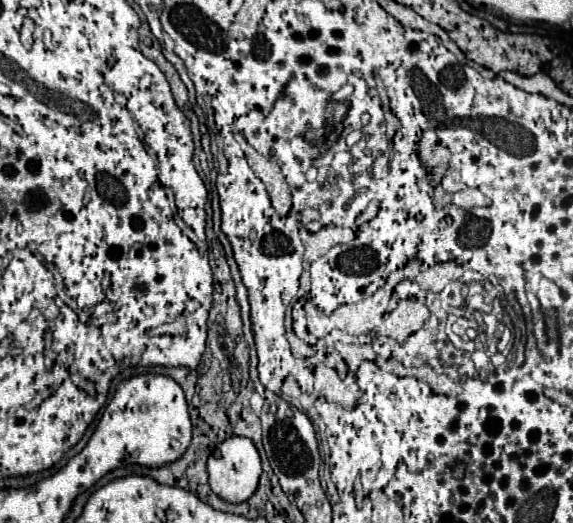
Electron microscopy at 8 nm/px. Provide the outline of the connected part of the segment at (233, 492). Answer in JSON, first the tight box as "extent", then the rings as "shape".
{"extent":[208,437,262,503],"shape":[[[228,437],[224,439],[208,457],[208,475],[210,475],[210,487],[212,491],[230,503],[242,503],[252,497],[252,493],[258,487],[258,479],[262,475],[260,467],[260,455],[254,443],[246,437]]]}

